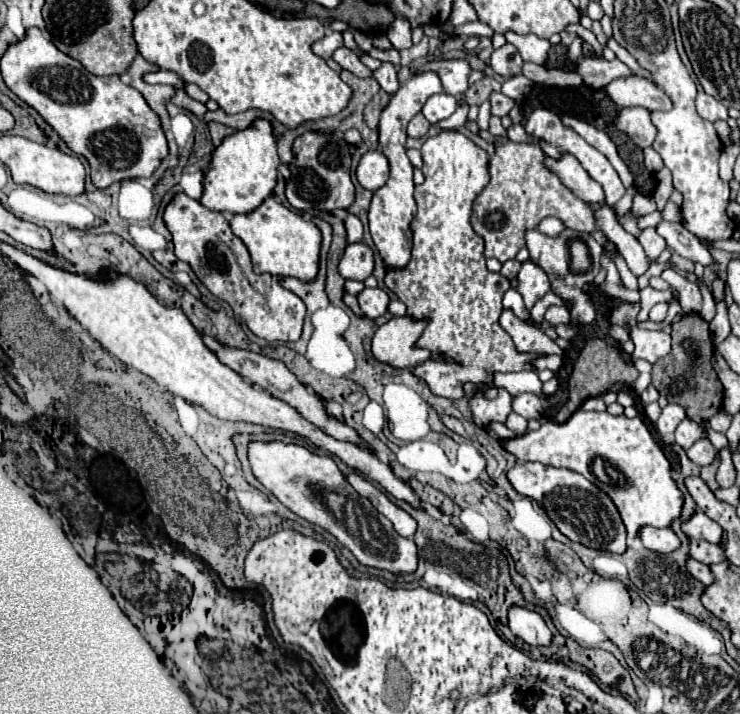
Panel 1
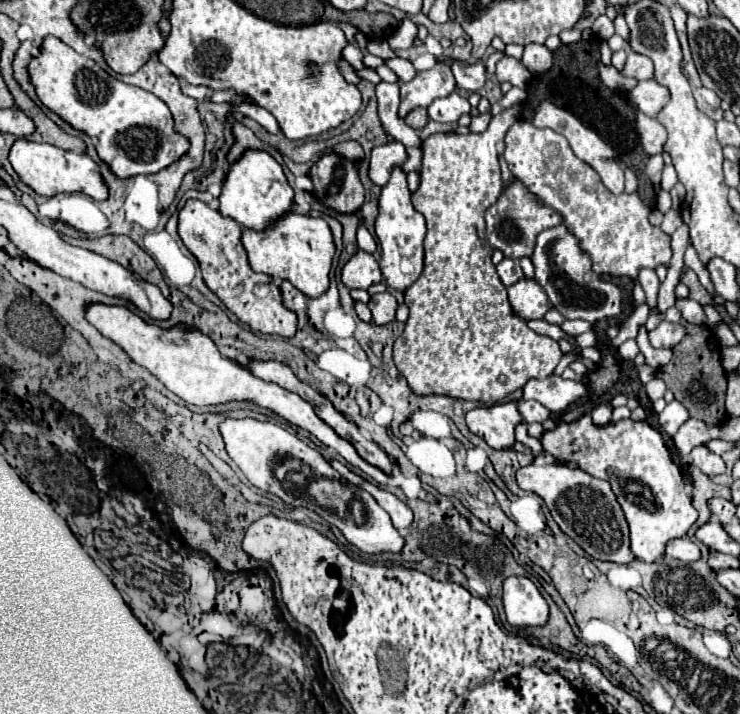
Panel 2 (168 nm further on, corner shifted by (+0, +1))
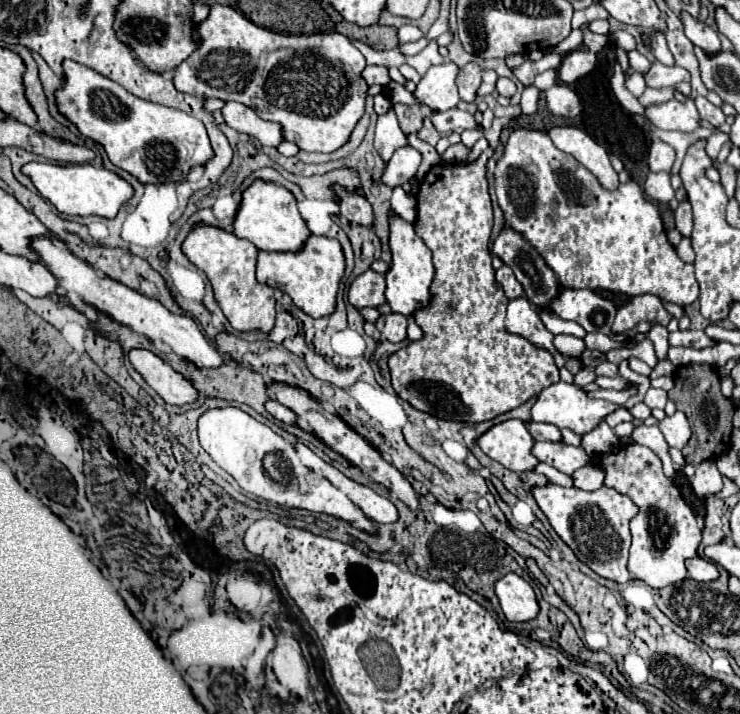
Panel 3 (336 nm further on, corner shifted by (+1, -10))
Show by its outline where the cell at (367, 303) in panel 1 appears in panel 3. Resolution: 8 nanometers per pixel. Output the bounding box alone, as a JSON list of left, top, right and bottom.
[375,314,407,342]

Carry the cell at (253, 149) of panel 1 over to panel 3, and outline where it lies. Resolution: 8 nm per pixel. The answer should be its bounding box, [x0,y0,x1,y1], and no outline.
[235,180,311,252]

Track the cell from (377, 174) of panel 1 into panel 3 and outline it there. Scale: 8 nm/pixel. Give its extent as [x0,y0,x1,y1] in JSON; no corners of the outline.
[383,146,421,188]

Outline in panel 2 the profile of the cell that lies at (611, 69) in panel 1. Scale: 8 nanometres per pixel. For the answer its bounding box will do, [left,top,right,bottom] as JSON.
[620,53,652,79]

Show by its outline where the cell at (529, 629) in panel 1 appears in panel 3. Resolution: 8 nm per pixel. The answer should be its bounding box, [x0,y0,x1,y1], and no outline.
[495,572,539,622]

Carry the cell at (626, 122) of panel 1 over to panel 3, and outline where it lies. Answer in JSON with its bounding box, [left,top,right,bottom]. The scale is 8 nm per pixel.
[649,140,675,172]

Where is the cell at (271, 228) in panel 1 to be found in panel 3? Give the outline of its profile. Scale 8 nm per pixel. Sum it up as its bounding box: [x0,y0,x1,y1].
[257,236,345,318]

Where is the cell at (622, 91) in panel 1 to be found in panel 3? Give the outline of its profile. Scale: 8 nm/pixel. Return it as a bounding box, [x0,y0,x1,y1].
[647,100,701,132]

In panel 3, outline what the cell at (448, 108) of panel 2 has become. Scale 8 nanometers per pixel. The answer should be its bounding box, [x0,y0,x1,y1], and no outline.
[429,108,483,134]

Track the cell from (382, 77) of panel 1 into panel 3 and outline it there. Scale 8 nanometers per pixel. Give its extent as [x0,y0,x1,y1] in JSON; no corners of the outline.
[375,110,407,162]

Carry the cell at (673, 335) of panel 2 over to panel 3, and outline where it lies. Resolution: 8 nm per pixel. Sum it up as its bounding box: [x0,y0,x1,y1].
[669,330,717,348]

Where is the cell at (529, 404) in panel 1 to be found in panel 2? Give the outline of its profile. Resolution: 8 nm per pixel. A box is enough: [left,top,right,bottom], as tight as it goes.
[518,401,550,423]

